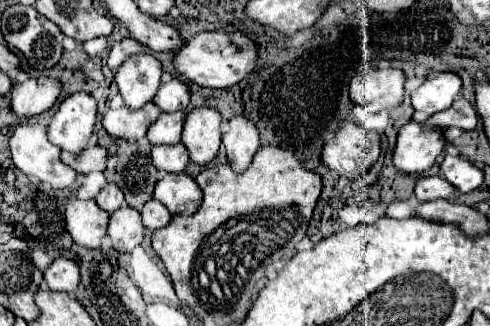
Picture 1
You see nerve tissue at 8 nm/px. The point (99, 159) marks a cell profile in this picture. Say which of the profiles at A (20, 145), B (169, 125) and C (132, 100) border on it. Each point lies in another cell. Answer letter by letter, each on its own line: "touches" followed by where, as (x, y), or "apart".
A: touches (66, 164)
B: apart
C: apart

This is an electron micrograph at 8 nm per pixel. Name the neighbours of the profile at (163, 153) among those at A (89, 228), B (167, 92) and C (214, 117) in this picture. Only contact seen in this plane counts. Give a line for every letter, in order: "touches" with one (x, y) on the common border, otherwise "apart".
A: apart
B: apart
C: touches (186, 150)

